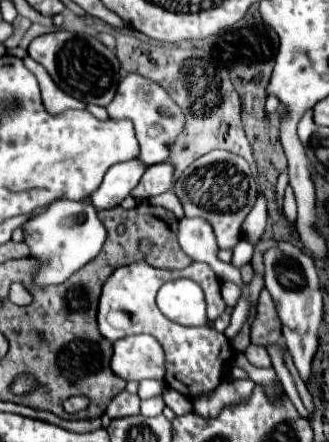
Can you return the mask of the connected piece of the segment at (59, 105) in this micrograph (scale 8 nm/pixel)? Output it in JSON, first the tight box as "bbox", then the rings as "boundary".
{"bbox":[23,55,85,115],"boundary":[[[29,55],[23,59],[23,63],[31,73],[35,73],[35,77],[39,81],[39,87],[41,87],[43,105],[51,115],[57,115],[57,113],[63,113],[63,111],[69,111],[69,109],[81,109],[81,105],[85,105],[85,103],[61,93],[59,87],[49,77],[49,73],[37,61],[33,61]]]}

